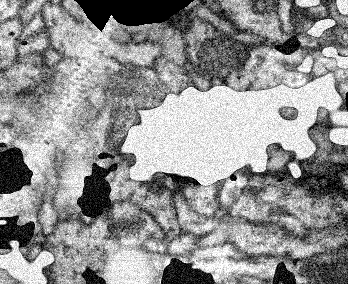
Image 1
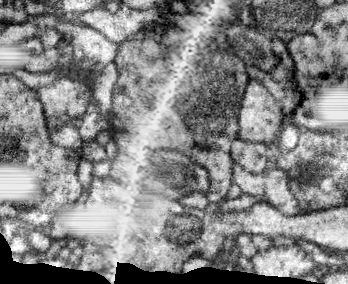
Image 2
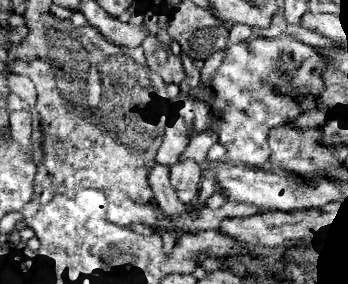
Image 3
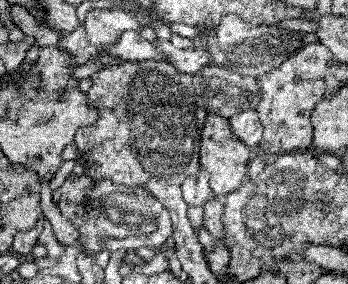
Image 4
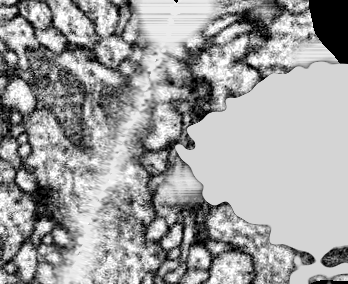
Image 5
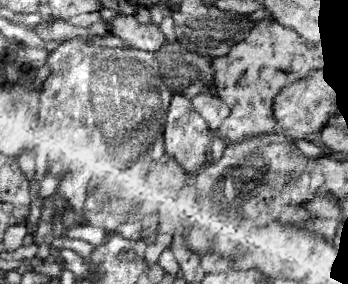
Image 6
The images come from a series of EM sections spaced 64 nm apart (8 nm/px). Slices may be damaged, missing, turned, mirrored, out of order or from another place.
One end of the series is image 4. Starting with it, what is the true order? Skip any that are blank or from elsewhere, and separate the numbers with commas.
4, 6, 2, 1, 3, 5

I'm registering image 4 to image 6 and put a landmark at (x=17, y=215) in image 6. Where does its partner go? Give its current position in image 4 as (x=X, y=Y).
(x=29, y=221)

